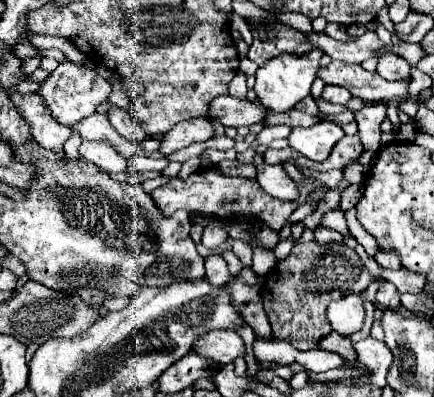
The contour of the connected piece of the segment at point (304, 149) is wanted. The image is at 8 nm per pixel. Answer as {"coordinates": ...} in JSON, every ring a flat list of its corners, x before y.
{"coordinates":[[318,122,310,128,292,128,288,146,300,152,304,158,322,162,328,158,332,146,344,136,344,130,332,122]]}

